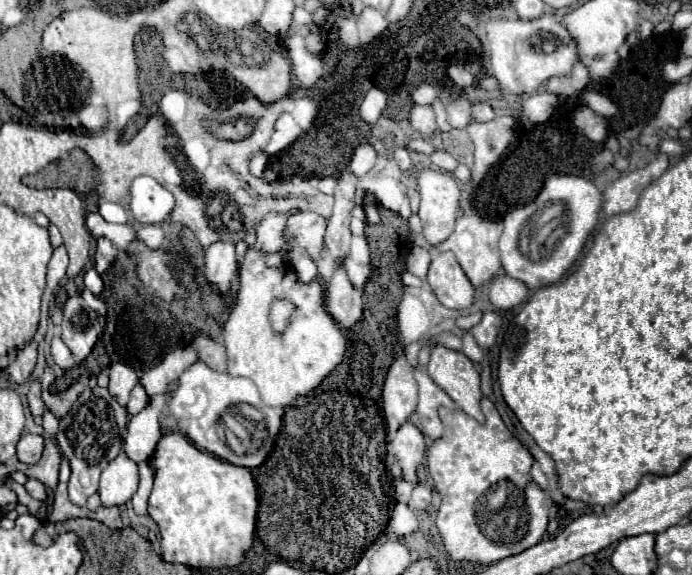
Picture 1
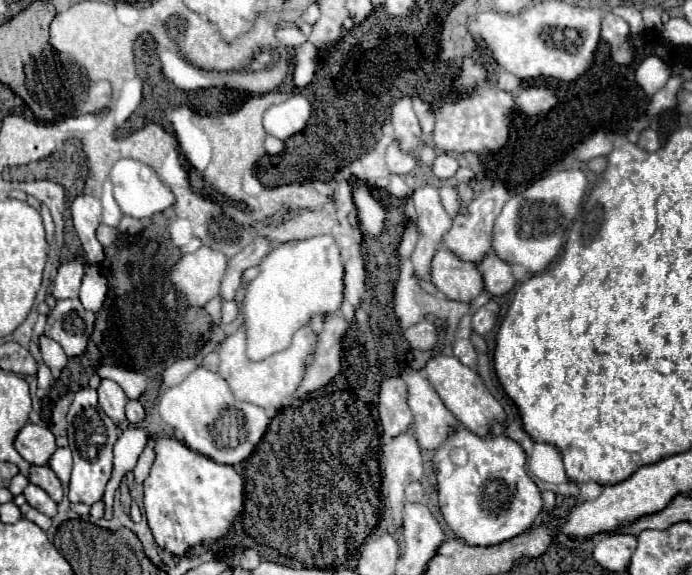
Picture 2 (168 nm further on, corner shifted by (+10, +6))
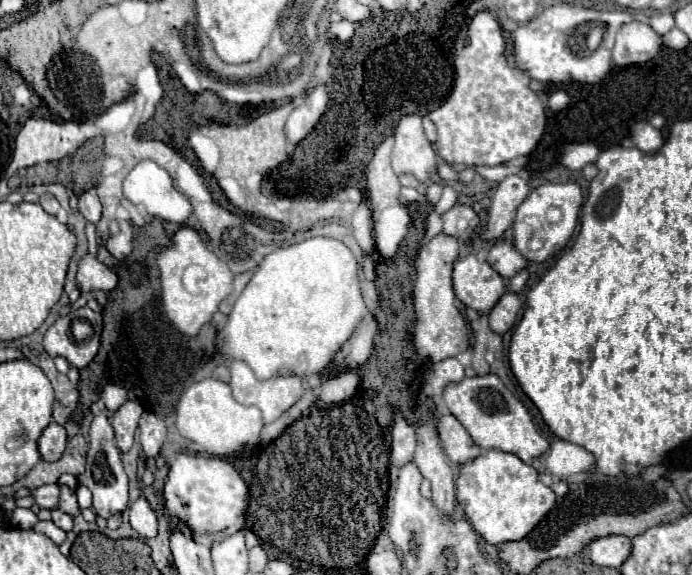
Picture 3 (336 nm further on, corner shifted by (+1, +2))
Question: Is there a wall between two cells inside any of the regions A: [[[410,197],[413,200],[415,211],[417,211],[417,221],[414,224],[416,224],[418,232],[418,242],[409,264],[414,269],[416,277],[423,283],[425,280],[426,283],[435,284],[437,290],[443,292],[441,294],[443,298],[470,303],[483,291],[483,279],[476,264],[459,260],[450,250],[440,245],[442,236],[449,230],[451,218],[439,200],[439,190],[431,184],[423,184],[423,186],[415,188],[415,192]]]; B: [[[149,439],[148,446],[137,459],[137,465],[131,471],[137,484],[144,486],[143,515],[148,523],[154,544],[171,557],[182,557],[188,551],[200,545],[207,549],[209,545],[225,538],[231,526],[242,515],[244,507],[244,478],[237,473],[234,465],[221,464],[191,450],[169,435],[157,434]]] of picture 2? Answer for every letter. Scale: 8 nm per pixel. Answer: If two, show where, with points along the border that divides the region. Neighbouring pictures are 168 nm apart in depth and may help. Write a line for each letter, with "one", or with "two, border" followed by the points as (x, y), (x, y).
A: two, border (441, 246), (430, 259), (429, 282)
B: two, border (153, 438), (154, 458), (149, 472), (141, 482)

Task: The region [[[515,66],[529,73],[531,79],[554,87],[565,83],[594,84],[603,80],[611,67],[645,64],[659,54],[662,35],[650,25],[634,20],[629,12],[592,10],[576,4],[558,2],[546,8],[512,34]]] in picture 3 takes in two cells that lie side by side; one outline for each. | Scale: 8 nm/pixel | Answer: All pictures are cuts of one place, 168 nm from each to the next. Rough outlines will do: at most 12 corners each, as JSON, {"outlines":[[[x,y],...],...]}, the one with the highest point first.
{"outlines":[[[558,2],[514,30],[514,64],[554,87],[614,66],[629,12]],[[627,22],[616,33],[613,65],[645,64],[657,57],[662,35]]]}

